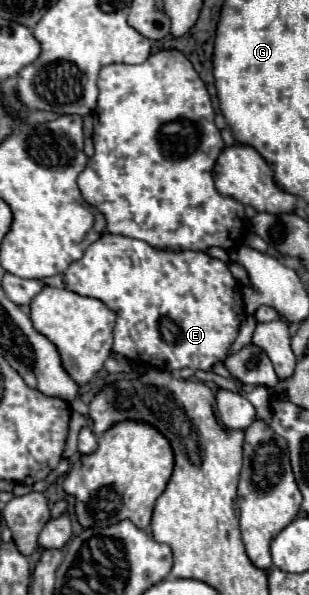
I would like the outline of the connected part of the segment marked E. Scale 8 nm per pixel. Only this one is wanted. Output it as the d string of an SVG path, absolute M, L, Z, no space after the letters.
M104 232L84 252L84 258L72 262L72 266L64 272L64 286L80 296L98 298L116 312L112 352L132 360L136 366L168 372L180 368L210 372L218 360L226 358L228 348L238 334L238 326L246 316L242 296L234 290L238 288L238 282L224 262L206 256L206 252L162 250L142 240L108 232Z

